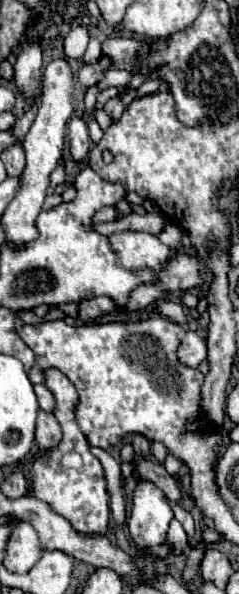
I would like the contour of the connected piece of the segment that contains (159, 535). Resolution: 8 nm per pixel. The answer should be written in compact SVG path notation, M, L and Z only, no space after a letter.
M140 482L134 492L134 506L128 520L128 530L136 546L156 546L166 540L168 524L174 518L162 490L150 482Z

